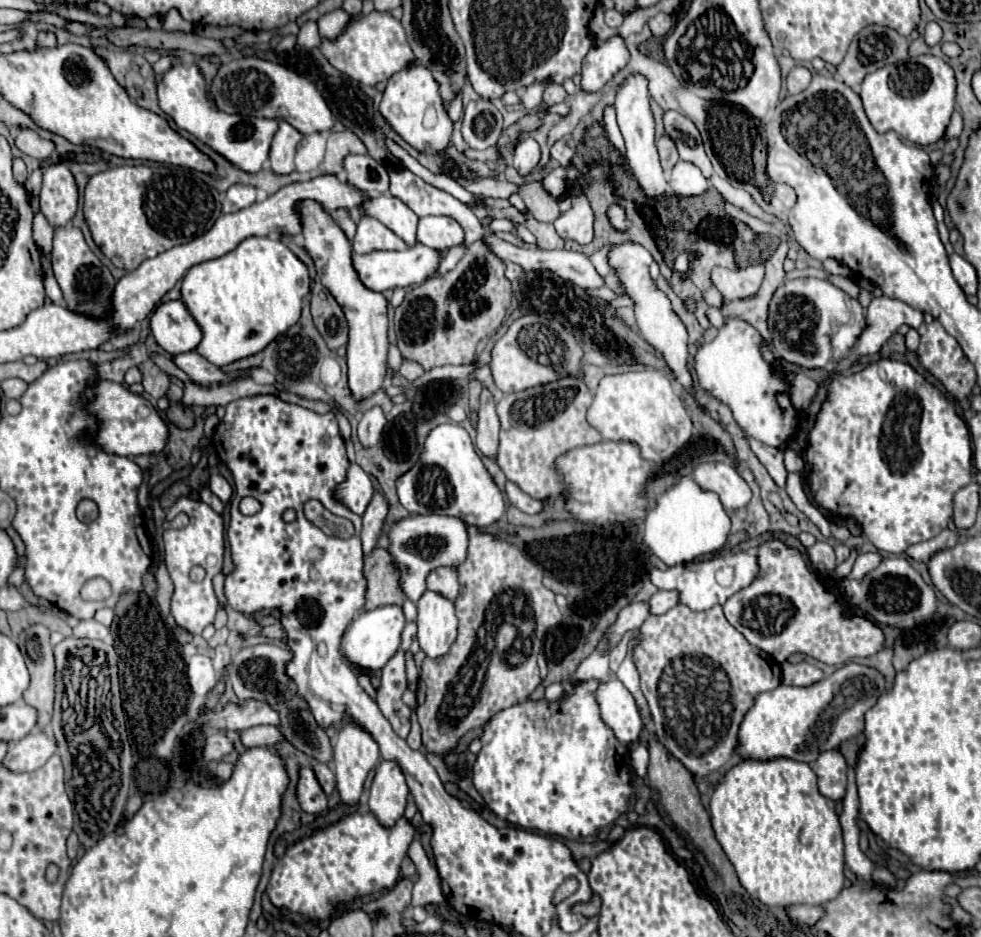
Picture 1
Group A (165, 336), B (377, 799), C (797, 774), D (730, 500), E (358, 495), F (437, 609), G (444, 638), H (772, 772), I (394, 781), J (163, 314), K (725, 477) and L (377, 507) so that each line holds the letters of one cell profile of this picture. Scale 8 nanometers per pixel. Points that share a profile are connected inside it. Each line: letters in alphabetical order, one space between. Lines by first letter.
A J
B I
C H
D K
E
F G
L

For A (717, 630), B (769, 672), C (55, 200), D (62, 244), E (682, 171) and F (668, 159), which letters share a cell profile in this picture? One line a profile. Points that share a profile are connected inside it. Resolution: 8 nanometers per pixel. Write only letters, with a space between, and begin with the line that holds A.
A B
C
D
E
F

